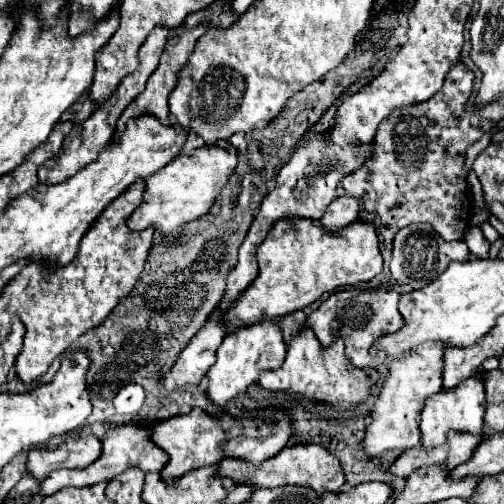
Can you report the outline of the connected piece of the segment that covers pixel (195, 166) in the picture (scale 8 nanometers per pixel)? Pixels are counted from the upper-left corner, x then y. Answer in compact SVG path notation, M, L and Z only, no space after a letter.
M202 147L196 149L192 155L176 157L160 173L154 173L146 179L146 191L140 207L130 215L126 225L130 229L146 229L156 227L164 237L172 237L178 233L180 227L186 223L202 217L214 205L216 195L228 183L230 175L236 167L236 147Z

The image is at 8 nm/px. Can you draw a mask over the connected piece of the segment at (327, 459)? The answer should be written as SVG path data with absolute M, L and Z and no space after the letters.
M290 445L260 465L252 465L248 461L240 461L240 459L224 459L224 461L220 461L216 475L218 477L230 477L234 483L244 483L244 485L250 485L256 489L304 485L304 487L314 489L316 493L338 493L346 485L340 463L336 461L336 457L332 453L328 453L320 445Z

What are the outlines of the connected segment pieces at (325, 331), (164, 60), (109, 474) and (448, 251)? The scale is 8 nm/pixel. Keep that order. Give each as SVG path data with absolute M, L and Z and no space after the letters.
M344 289L332 293L322 305L312 311L304 323L304 327L312 329L320 341L322 347L330 347L336 341L334 331L340 331L340 339L346 343L346 357L350 359L352 367L370 367L374 365L374 359L368 359L368 351L374 345L374 341L386 333L396 333L404 319L398 311L398 299L400 293L396 291L362 291L362 289Z
M200 25L200 27L196 27L196 29L184 29L184 33L180 33L180 37L176 37L176 41L172 41L172 45L166 45L166 51L164 51L162 57L160 57L160 65L158 65L156 71L150 75L150 79L148 79L148 83L146 83L146 89L122 111L122 115L120 115L120 119L118 119L118 131L116 131L116 135L114 135L114 141L118 141L120 135L124 133L126 121L128 121L128 119L136 119L136 117L140 117L142 113L152 113L154 117L160 117L160 121L162 121L164 125L170 125L168 95L170 95L172 89L176 87L178 73L186 67L188 57L190 57L190 53L194 51L194 45L196 45L198 37L200 37L204 31L206 31L206 25Z
M120 425L120 427L112 429L112 431L108 431L108 435L102 439L102 455L100 455L98 461L94 461L86 469L76 469L76 471L72 471L72 469L70 471L68 469L58 469L58 471L54 471L40 485L38 495L50 497L50 495L58 493L60 489L64 489L68 485L72 485L72 487L88 487L88 485L96 485L100 481L110 481L110 479L114 479L116 475L124 473L130 467L138 467L144 473L160 471L168 463L168 455L160 447L152 445L152 441L148 439L148 433L150 433L148 425Z
M410 225L398 231L396 239L394 239L394 251L392 251L392 261L390 261L390 271L392 277L400 283L408 283L412 285L412 289L422 289L424 285L434 281L434 275L440 275L452 261L470 261L470 251L466 247L464 241L444 241L434 229L420 229L420 225Z

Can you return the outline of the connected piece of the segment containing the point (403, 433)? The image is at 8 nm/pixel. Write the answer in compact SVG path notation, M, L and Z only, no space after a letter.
M424 345L420 353L412 357L404 357L404 361L396 361L388 371L388 379L382 385L380 397L372 411L372 423L366 427L362 439L362 451L368 457L380 457L392 449L412 449L420 443L420 413L428 397L440 391L440 357L444 349L440 345Z

